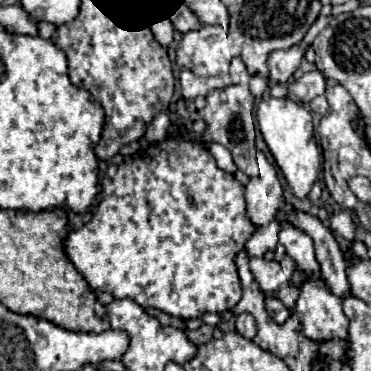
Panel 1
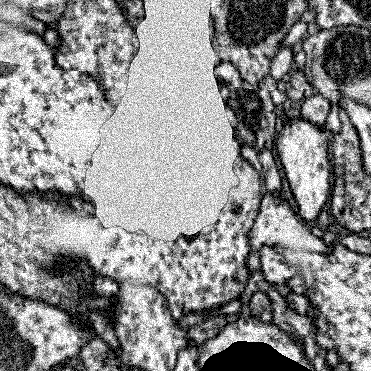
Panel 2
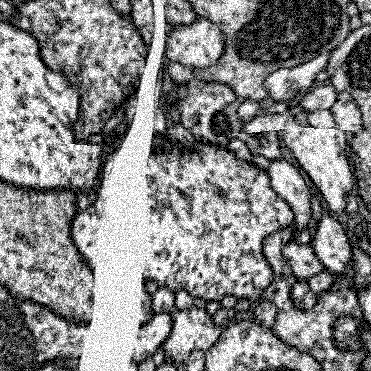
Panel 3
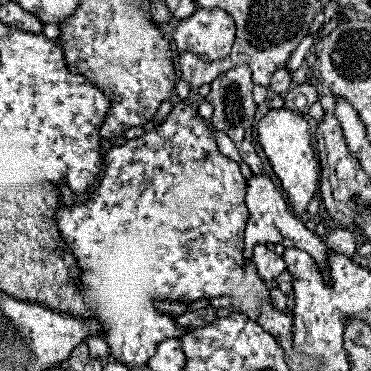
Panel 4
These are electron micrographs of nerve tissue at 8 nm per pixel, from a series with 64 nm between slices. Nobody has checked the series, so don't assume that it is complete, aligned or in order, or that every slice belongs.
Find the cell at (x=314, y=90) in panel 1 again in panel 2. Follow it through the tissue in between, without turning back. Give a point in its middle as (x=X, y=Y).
(x=316, y=109)

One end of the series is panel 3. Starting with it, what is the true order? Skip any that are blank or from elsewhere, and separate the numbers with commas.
3, 1, 4, 2

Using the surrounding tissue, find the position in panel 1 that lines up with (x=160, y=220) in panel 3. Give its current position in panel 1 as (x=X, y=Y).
(x=118, y=231)

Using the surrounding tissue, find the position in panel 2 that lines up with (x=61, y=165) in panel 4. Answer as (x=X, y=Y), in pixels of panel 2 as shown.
(x=73, y=175)

